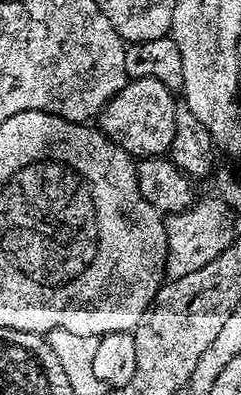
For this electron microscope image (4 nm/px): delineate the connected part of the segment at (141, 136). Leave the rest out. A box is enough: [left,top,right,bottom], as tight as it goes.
[98,78,177,159]

